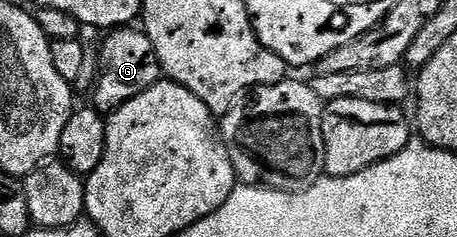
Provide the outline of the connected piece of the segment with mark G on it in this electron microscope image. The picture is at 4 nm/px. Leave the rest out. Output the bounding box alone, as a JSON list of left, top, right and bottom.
[94,28,164,116]

